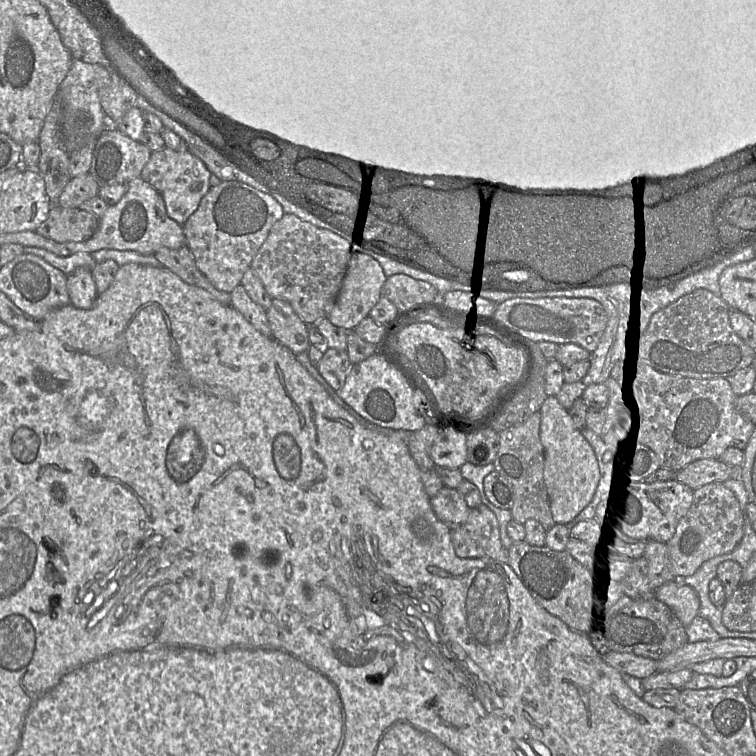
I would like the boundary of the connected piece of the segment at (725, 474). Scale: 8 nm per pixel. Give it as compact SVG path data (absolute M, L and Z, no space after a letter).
M705 458L695 460L676 473L675 479L691 489L711 483L713 481L725 481L738 476L738 468L735 468L721 459Z

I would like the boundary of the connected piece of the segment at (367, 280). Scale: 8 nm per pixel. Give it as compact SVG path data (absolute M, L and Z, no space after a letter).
M355 253L347 266L341 289L327 315L329 321L340 328L353 331L360 322L369 316L372 308L382 297L382 288L387 276L379 263L372 255L367 253Z

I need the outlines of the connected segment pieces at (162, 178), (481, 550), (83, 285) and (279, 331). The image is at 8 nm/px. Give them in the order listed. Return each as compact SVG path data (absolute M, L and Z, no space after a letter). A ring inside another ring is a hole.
M164 147L151 153L140 177L161 195L168 216L183 226L209 191L210 176L211 173L205 164L191 152L181 152Z
M484 504L470 509L466 522L452 533L452 544L460 558L487 558L508 564L509 552L501 542L499 522Z
M78 268L67 276L70 304L79 309L90 309L98 296L96 283L89 268Z
M272 299L266 315L272 338L294 354L308 350L311 345L308 339L309 325L299 318L288 302Z

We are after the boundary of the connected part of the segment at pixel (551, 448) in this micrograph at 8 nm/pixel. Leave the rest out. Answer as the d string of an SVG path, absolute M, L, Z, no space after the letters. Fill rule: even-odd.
M555 396L546 398L540 413L540 441L544 449L544 483L549 496L552 518L555 525L566 527L570 531L582 521L582 513L592 503L599 485L600 471L593 449L574 426L570 413L559 404Z

